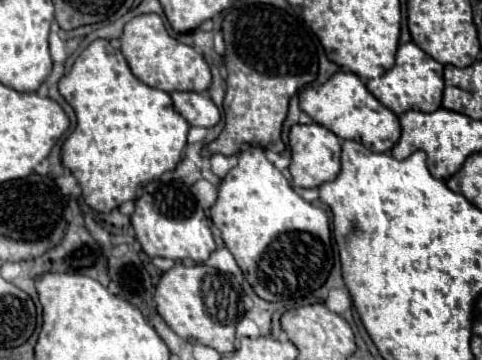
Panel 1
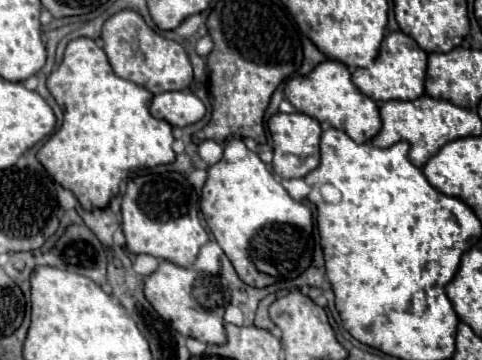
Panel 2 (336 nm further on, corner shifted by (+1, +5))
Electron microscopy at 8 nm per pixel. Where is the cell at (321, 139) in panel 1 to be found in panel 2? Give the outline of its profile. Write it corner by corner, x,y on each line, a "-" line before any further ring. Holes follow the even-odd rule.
303,112
291,114
275,114
269,118
267,128
273,138
273,170
281,178
303,178
311,170
319,166
319,140
321,140
321,126
315,118

